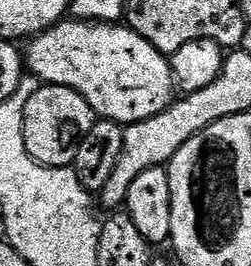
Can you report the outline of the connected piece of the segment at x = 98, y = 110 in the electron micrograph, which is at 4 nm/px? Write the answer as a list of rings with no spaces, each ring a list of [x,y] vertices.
[[[63,19],[51,29],[44,29],[24,49],[24,65],[39,82],[63,85],[76,91],[103,121],[114,121],[123,127],[160,115],[175,100],[176,82],[170,72],[167,54],[156,51],[148,39],[122,23],[95,23],[81,19]]]

